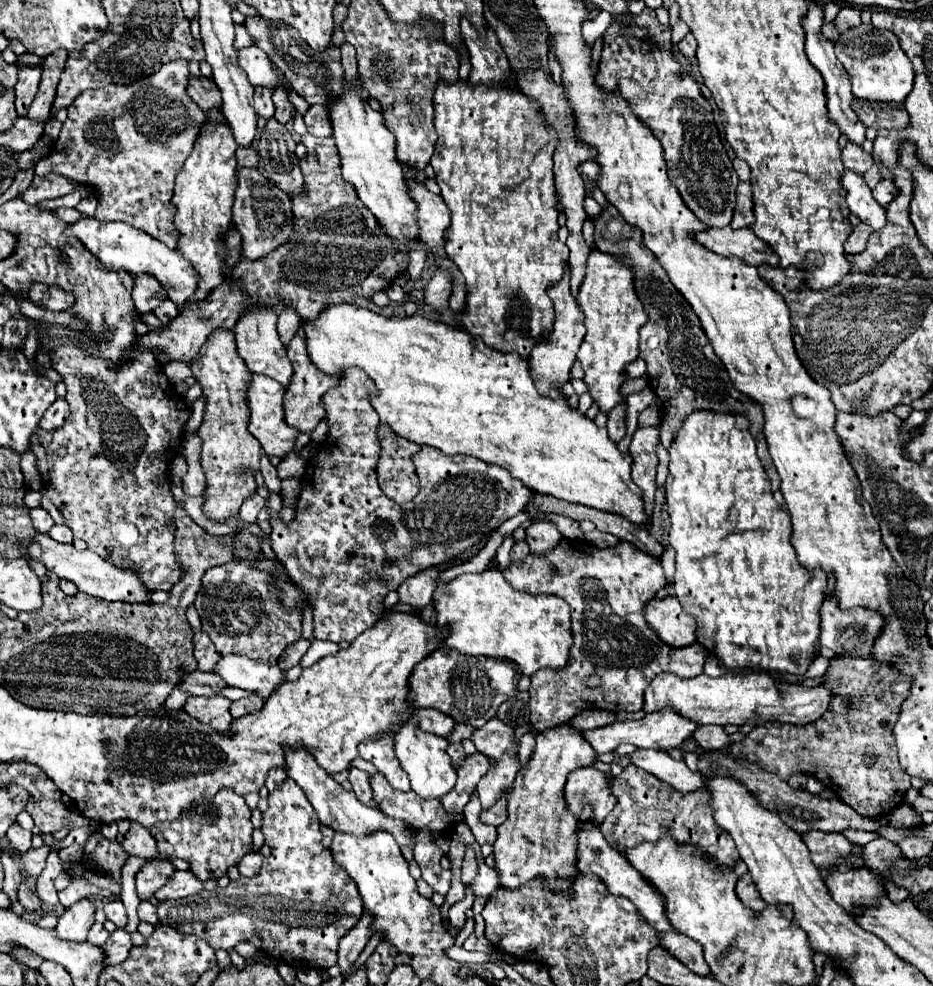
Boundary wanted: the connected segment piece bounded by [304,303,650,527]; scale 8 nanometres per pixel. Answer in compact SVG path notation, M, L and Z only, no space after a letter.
M348 303L328 307L316 321L304 323L304 329L308 355L318 369L330 375L342 375L348 367L360 367L372 377L380 391L380 395L372 397L380 423L390 425L398 435L420 445L436 447L444 455L472 455L484 463L498 465L538 493L624 517L638 527L650 523L644 509L644 493L630 477L630 453L618 449L608 437L606 427L598 427L578 409L570 409L564 393L558 399L540 395L534 387L530 365L514 351L496 351L460 327L420 315L386 319Z

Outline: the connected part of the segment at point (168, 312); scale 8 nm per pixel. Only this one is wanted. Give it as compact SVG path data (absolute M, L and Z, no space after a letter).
M164 299L164 301L154 309L154 315L156 315L164 325L177 317L178 313L178 307L170 301L170 299Z

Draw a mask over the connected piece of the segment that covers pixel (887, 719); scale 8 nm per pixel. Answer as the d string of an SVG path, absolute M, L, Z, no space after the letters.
M842 657L830 663L824 685L834 691L834 697L824 717L820 717L816 723L812 725L808 723L806 727L776 723L776 721L758 725L754 731L746 735L744 741L734 743L730 747L730 753L746 755L746 759L752 759L752 763L758 763L766 771L776 773L784 781L788 781L790 775L798 771L808 773L816 777L826 789L834 791L838 799L842 799L862 817L882 817L882 815L892 813L904 801L904 795L910 789L910 775L902 771L898 763L898 751L896 751L892 729L894 729L894 723L898 721L900 703L910 693L912 679L902 675L894 665L884 663L884 661L876 661L870 657L868 659Z

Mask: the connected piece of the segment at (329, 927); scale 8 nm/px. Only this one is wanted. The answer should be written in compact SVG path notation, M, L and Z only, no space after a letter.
M284 779L276 791L268 795L268 809L262 813L262 828L266 843L272 845L272 853L280 853L278 857L270 855L264 859L264 865L254 877L238 879L238 895L230 887L218 891L200 891L196 895L188 895L178 901L160 901L158 903L158 919L164 925L176 927L178 931L192 933L214 949L232 949L240 941L250 941L258 951L264 951L276 961L284 961L292 967L308 965L314 969L328 969L338 961L338 941L360 921L360 913L364 911L360 903L360 893L356 891L356 883L352 877L332 859L330 849L322 845L320 821L314 807L308 803L304 791L292 781Z

